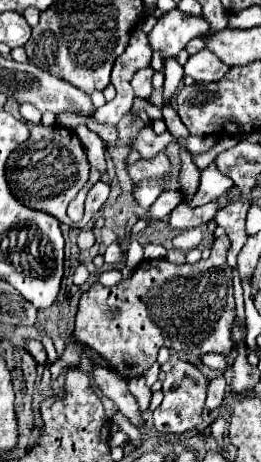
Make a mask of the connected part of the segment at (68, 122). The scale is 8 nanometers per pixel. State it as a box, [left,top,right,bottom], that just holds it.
[57,113,91,129]

